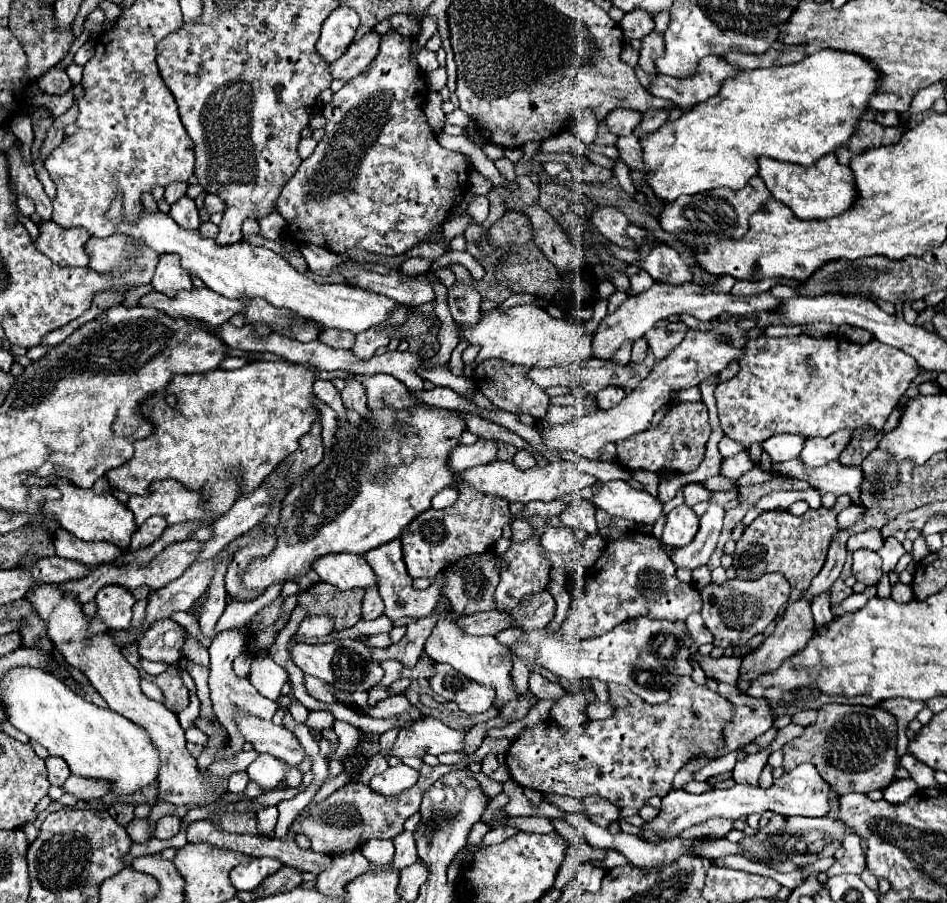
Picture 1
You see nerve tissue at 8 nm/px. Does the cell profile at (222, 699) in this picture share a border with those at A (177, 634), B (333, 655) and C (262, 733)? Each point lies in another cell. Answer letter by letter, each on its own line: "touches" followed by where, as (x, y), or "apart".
A: apart
B: apart
C: touches (249, 715)

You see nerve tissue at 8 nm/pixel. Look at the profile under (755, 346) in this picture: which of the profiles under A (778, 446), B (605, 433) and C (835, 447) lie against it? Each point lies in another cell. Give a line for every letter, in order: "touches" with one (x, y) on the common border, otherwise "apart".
A: touches (784, 433)
B: touches (742, 350)
C: touches (831, 434)

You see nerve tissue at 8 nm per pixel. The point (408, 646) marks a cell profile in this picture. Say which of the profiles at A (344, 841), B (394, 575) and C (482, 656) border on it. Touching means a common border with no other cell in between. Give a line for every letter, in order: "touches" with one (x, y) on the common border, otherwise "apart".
A: apart
B: touches (419, 617)
C: touches (434, 625)

